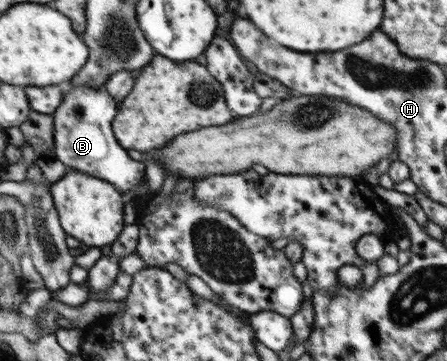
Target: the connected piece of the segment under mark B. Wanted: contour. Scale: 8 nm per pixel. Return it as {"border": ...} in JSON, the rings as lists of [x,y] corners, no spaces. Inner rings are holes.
{"border":[[[81,84],[79,87],[71,88],[53,113],[54,149],[51,155],[69,169],[79,170],[113,184],[125,195],[126,200],[130,200],[138,183],[146,178],[145,165],[133,161],[127,155],[127,151],[117,143],[111,131],[113,129],[111,121],[115,115],[117,115],[117,103],[107,91],[103,91],[103,87],[93,89]]]}

